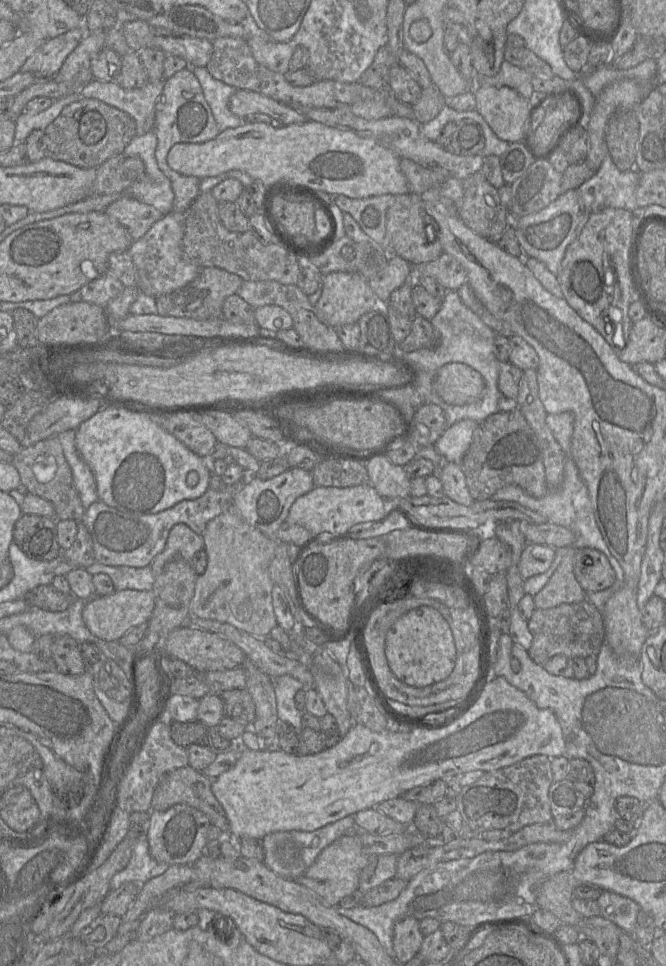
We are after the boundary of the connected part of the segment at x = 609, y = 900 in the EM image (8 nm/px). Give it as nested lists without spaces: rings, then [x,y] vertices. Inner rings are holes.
[[[602,890],[597,903],[600,908],[600,916],[616,924],[623,932],[633,933],[640,911],[638,903],[607,890]]]

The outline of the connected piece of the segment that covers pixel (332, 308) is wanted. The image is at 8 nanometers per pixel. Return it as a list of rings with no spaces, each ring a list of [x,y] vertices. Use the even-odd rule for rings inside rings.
[[[355,272],[324,275],[322,294],[315,305],[316,309],[334,328],[357,323],[362,315],[380,304],[368,281]]]

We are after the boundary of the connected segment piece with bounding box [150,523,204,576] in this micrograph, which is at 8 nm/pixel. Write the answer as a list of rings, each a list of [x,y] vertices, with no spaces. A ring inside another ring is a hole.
[[[175,524],[170,530],[166,546],[150,564],[154,575],[157,576],[165,565],[175,558],[190,561],[193,555],[204,549],[202,534],[196,534],[186,524]]]

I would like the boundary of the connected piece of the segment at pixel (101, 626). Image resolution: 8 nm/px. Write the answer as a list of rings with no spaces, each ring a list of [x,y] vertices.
[[[122,590],[89,600],[83,610],[83,620],[96,637],[105,641],[117,641],[132,628],[147,623],[154,608],[155,594],[153,590]]]

